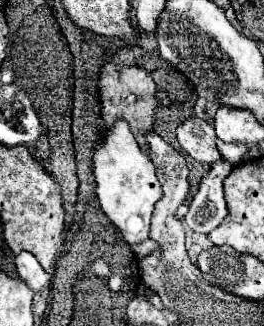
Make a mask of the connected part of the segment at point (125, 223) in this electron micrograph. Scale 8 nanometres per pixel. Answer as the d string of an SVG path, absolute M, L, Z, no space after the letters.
M118 117L114 125L104 131L102 139L94 147L92 163L94 163L96 193L98 193L102 211L122 231L128 243L140 243L148 239L150 217L152 217L154 205L162 199L162 189L156 179L150 157L138 147L124 119Z

